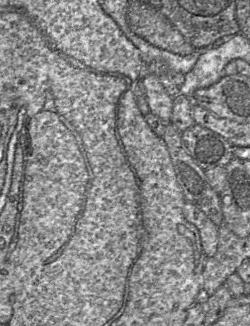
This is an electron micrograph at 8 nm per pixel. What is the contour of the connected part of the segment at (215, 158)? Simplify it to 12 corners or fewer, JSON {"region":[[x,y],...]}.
{"region":[[199,124],[181,132],[188,153],[203,170],[234,157],[228,140]]}

